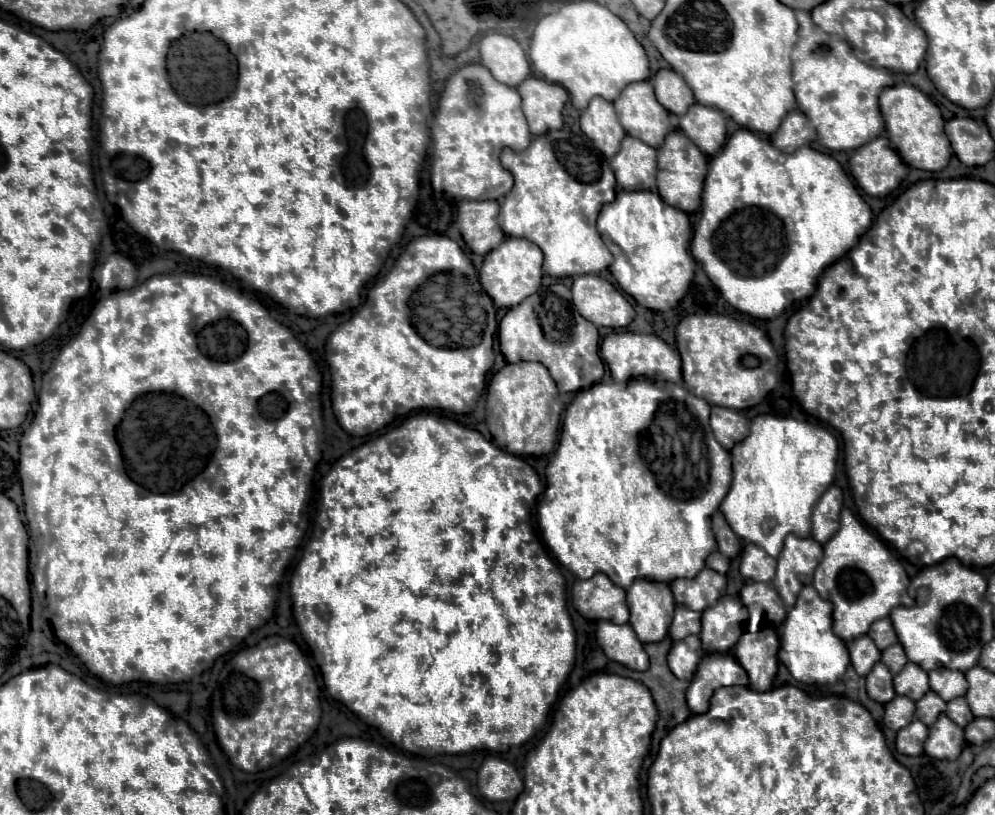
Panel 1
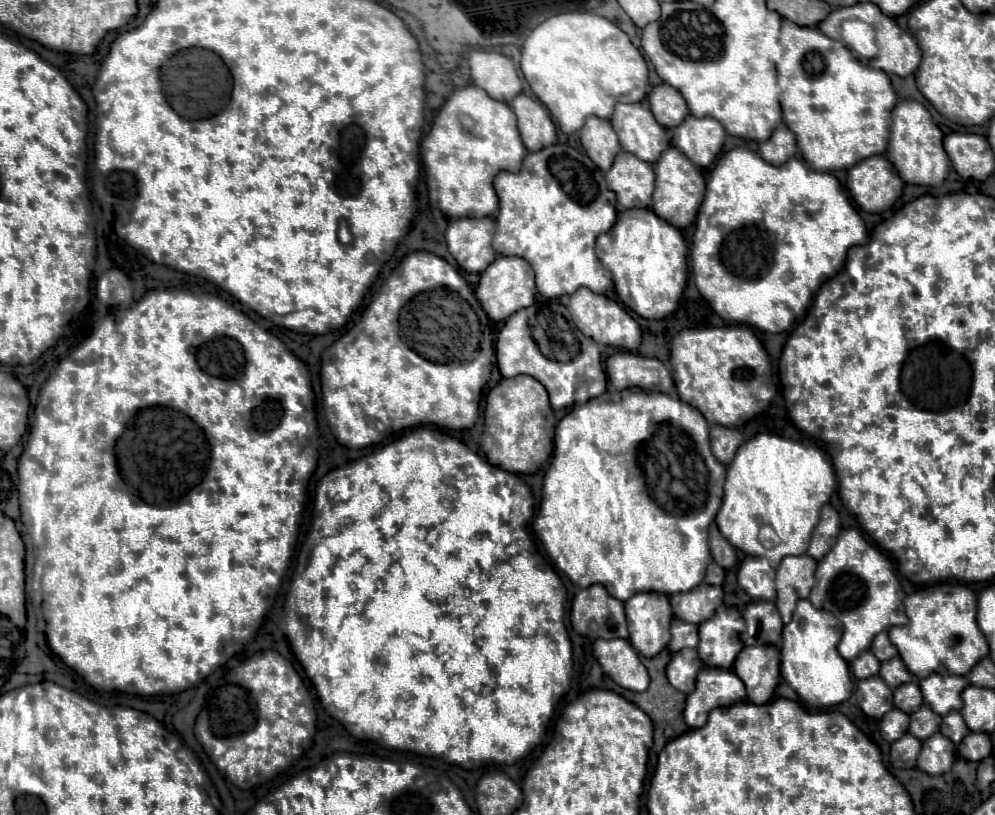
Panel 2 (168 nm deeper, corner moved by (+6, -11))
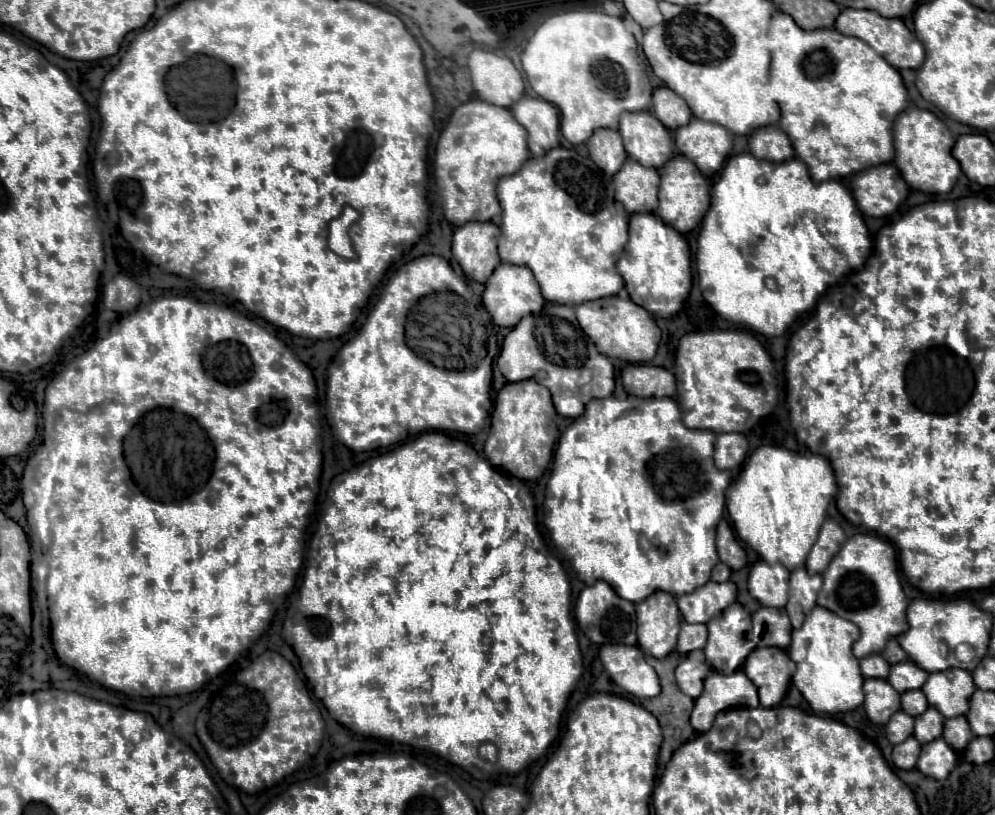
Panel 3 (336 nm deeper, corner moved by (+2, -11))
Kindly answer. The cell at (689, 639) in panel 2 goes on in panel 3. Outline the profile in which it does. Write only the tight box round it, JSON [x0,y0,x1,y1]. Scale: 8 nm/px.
[677,622,707,654]

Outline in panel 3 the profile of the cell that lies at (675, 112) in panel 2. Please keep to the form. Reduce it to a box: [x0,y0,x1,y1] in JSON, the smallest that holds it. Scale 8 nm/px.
[653,86,691,130]

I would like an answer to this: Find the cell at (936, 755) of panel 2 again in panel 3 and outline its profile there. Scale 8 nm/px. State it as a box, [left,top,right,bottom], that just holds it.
[917,738,957,780]

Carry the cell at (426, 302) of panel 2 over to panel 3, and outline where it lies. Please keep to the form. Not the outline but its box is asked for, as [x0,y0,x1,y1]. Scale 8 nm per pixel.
[327,256,499,452]

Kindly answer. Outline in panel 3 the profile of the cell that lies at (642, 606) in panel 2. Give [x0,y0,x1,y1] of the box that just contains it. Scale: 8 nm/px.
[637,592,681,658]

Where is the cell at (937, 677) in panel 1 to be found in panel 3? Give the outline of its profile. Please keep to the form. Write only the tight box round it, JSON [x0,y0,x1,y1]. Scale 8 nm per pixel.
[921,668,975,718]

